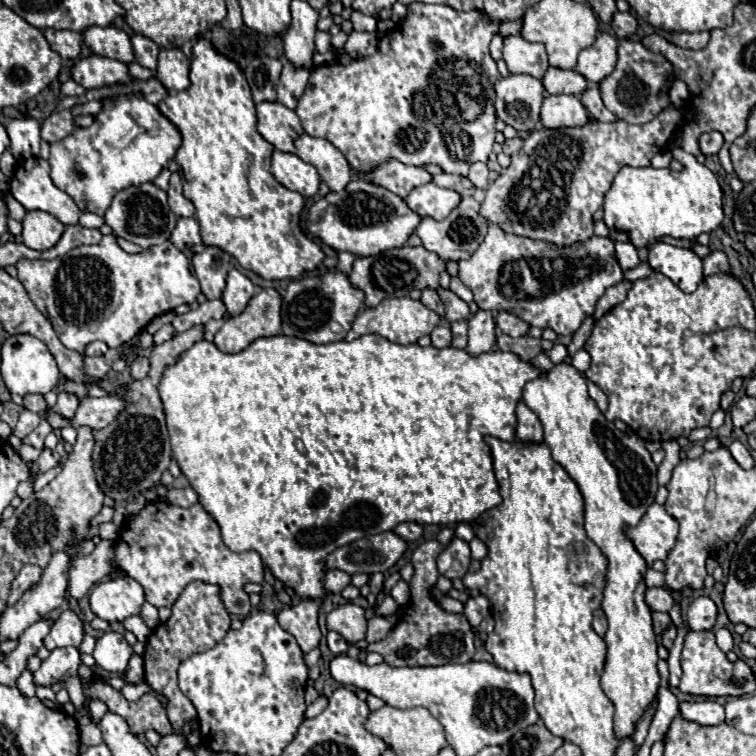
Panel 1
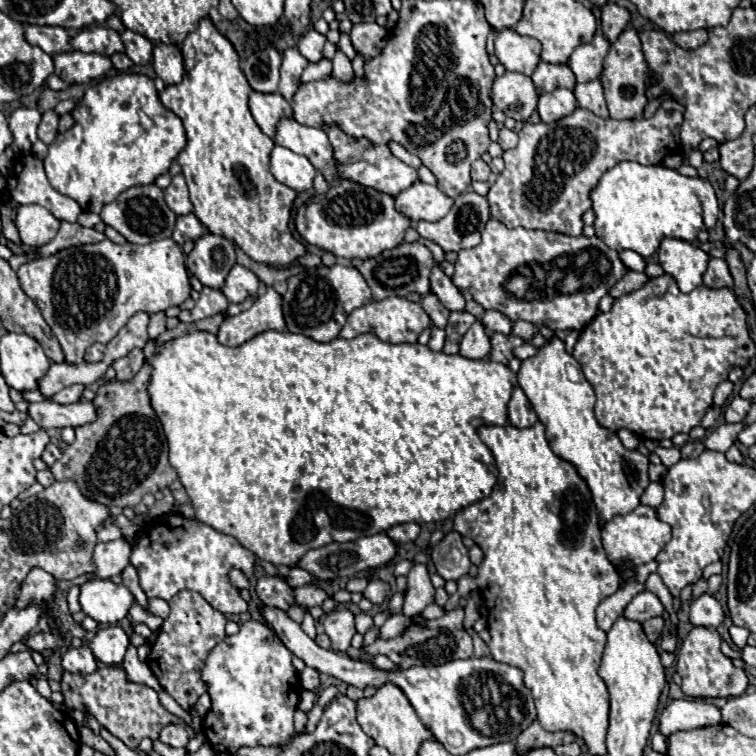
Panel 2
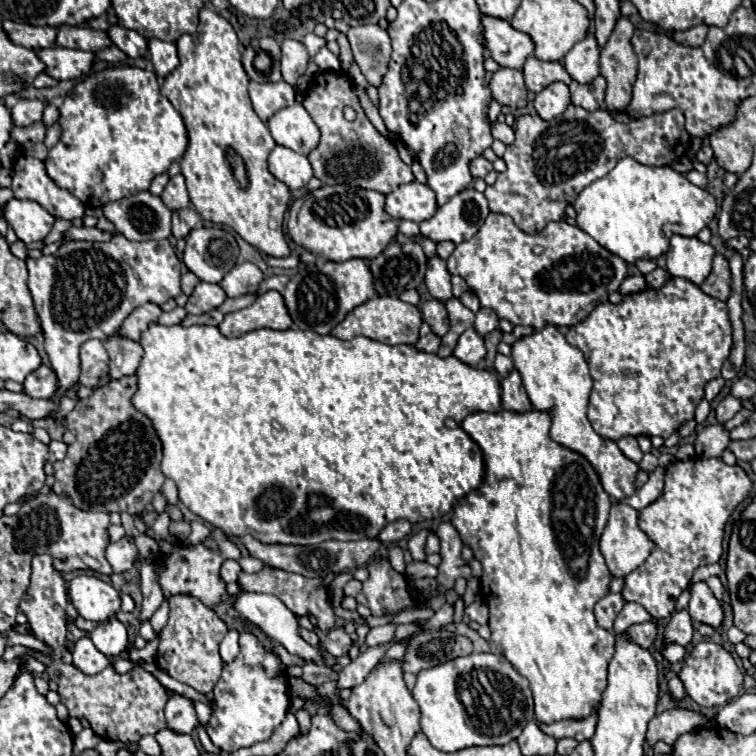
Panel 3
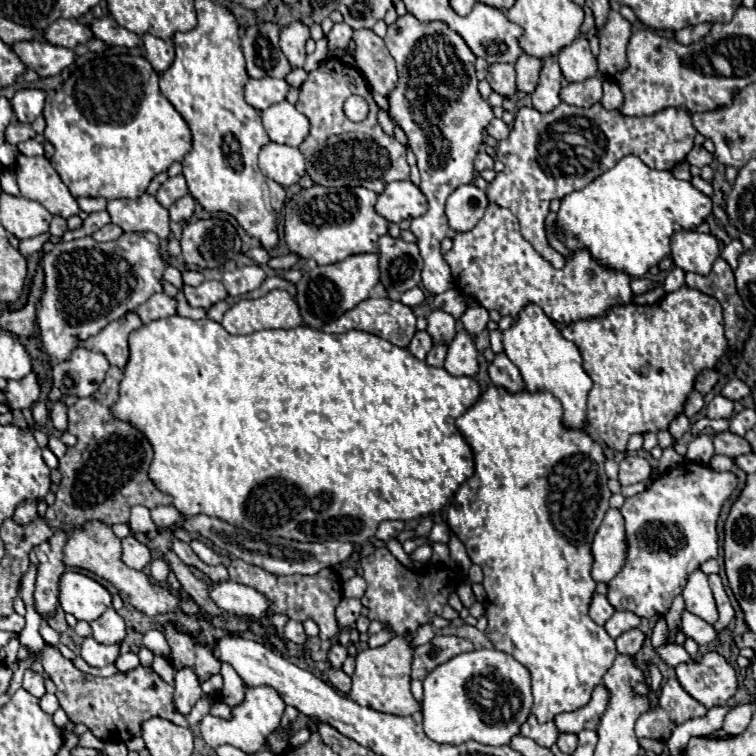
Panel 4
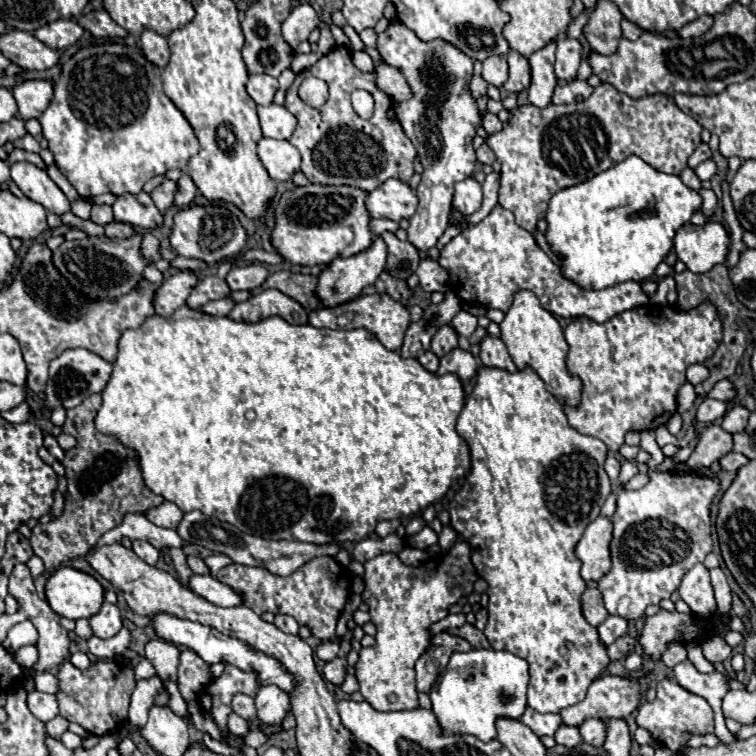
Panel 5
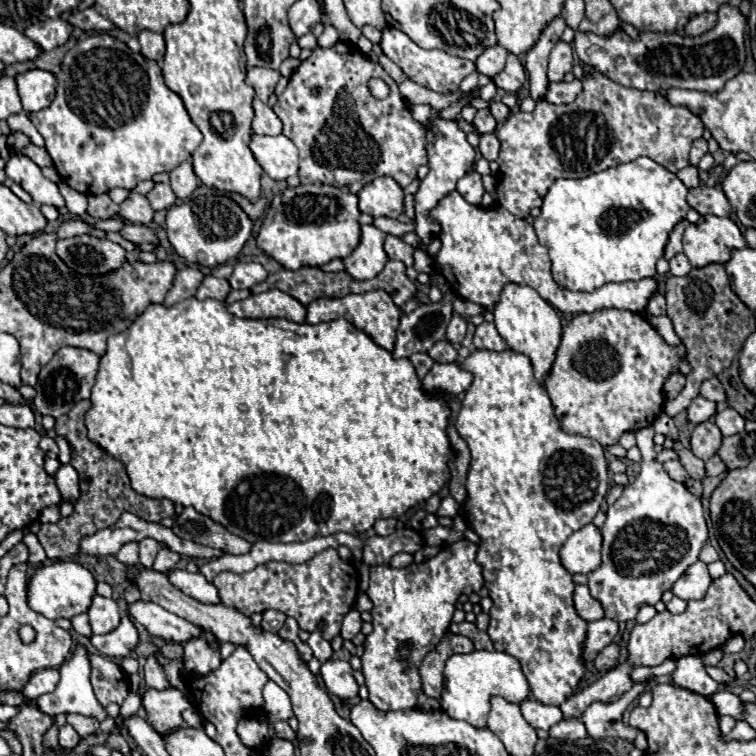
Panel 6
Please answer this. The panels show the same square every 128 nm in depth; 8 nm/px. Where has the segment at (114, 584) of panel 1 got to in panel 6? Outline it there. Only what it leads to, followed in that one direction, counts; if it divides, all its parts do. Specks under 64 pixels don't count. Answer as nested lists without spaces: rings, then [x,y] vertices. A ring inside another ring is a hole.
[[[54,562],[48,566],[40,566],[32,580],[28,582],[28,604],[44,614],[46,618],[74,618],[82,612],[86,612],[92,604],[92,598],[96,594],[96,580],[94,576],[76,562]]]

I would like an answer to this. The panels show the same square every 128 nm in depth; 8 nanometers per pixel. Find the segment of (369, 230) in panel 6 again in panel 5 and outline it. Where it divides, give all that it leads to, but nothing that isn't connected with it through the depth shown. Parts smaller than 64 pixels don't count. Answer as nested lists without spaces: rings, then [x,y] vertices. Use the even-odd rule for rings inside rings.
[[[376,238],[372,246],[360,254],[354,254],[350,258],[334,258],[320,270],[314,288],[314,294],[320,300],[320,308],[336,308],[340,304],[346,304],[348,300],[360,298],[362,290],[374,284],[376,278],[384,272],[384,266],[386,266],[386,244],[382,242],[382,238]]]

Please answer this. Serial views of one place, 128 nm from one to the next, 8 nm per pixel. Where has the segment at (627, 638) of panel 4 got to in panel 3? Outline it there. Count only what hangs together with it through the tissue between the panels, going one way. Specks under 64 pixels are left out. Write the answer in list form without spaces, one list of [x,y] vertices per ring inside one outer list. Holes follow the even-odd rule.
[[[642,622],[642,624],[634,624],[626,630],[626,634],[636,642],[640,644],[642,648],[650,648],[656,640],[656,634],[658,634],[658,626],[654,622]]]

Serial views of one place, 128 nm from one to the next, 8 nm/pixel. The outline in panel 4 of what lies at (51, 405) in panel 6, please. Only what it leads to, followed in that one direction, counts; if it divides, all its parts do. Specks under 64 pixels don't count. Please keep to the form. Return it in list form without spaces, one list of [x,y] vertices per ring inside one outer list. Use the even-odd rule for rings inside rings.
[[[78,346],[70,360],[54,364],[54,386],[66,396],[76,394],[78,398],[84,398],[98,390],[108,368],[110,364],[104,354]]]

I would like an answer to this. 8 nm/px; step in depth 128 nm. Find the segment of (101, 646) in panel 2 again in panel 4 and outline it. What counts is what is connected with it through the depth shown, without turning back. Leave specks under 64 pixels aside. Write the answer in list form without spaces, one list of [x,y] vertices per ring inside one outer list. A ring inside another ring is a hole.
[[[108,608],[98,620],[92,624],[92,636],[100,644],[120,644],[126,638],[126,626],[124,620],[114,612],[114,608]]]

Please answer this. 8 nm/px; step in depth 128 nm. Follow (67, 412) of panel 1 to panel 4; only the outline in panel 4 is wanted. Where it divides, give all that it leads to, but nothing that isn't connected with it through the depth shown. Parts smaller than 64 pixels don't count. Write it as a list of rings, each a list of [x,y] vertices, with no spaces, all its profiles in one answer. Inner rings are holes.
[[[150,232],[122,234],[112,242],[94,242],[90,236],[58,242],[40,260],[44,288],[38,304],[38,326],[44,350],[54,362],[64,362],[80,340],[96,336],[112,320],[134,312],[152,292],[162,292],[162,274],[168,262],[160,254],[160,240]]]

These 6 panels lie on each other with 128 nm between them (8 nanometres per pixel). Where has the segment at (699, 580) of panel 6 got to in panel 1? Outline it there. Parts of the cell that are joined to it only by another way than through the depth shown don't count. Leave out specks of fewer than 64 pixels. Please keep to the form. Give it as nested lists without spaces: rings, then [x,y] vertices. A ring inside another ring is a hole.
[[[700,596],[690,604],[688,614],[686,614],[686,622],[688,622],[690,630],[696,630],[696,632],[698,630],[712,630],[716,624],[716,616],[718,616],[716,604],[708,596]]]

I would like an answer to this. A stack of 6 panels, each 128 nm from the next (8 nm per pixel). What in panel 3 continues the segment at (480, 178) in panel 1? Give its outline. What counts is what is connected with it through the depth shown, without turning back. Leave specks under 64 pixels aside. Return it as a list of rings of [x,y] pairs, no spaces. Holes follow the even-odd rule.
[[[478,156],[478,158],[472,160],[472,164],[470,164],[470,172],[472,172],[474,178],[484,178],[490,170],[492,170],[492,164],[490,164],[484,156]]]

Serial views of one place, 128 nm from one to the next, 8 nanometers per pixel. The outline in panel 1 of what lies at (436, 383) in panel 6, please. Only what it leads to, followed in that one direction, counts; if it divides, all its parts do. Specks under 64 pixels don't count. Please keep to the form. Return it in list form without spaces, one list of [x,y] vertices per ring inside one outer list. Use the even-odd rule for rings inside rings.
[[[478,310],[472,320],[468,320],[468,346],[466,352],[470,352],[472,356],[488,352],[492,348],[492,344],[496,342],[496,318],[494,312],[488,310]]]

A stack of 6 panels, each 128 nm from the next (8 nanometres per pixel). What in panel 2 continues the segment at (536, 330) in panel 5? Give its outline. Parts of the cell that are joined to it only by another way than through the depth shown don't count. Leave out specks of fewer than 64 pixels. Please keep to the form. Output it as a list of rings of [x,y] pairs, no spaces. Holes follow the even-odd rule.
[[[554,336],[538,350],[534,358],[522,362],[518,372],[518,386],[524,390],[534,412],[544,424],[552,452],[556,452],[556,456],[562,460],[568,460],[580,472],[592,492],[598,520],[600,524],[606,524],[614,516],[634,512],[640,506],[640,498],[650,484],[650,462],[648,456],[640,454],[638,450],[624,448],[612,430],[598,424],[594,416],[594,388],[586,382],[586,378],[580,378],[578,382],[568,380],[568,364],[576,366],[576,360],[564,350],[564,342]]]

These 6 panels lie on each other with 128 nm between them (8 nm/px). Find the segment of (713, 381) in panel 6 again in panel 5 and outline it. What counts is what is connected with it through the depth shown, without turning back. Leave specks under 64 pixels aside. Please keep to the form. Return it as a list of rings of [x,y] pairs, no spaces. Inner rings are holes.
[[[720,380],[710,392],[708,392],[710,398],[716,398],[716,400],[724,400],[724,402],[732,402],[736,398],[736,388],[730,380]]]

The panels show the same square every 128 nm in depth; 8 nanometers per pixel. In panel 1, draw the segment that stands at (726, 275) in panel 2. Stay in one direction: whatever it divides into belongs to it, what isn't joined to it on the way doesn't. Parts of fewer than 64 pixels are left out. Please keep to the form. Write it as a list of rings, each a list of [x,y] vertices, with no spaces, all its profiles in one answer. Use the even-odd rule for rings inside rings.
[[[712,250],[702,262],[704,262],[704,276],[718,274],[718,272],[730,272],[728,258],[726,258],[726,254],[720,252],[720,250]]]

